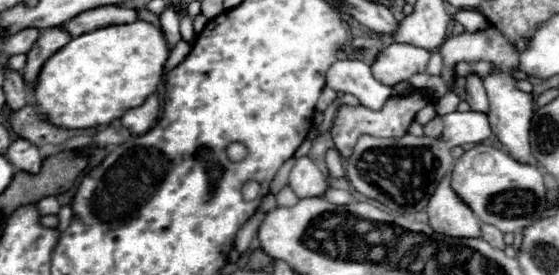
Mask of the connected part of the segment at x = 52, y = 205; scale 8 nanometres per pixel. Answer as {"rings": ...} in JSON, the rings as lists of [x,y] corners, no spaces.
{"rings":[[[44,197],[36,203],[36,209],[40,211],[40,215],[56,215],[60,211],[60,205],[56,197]]]}

